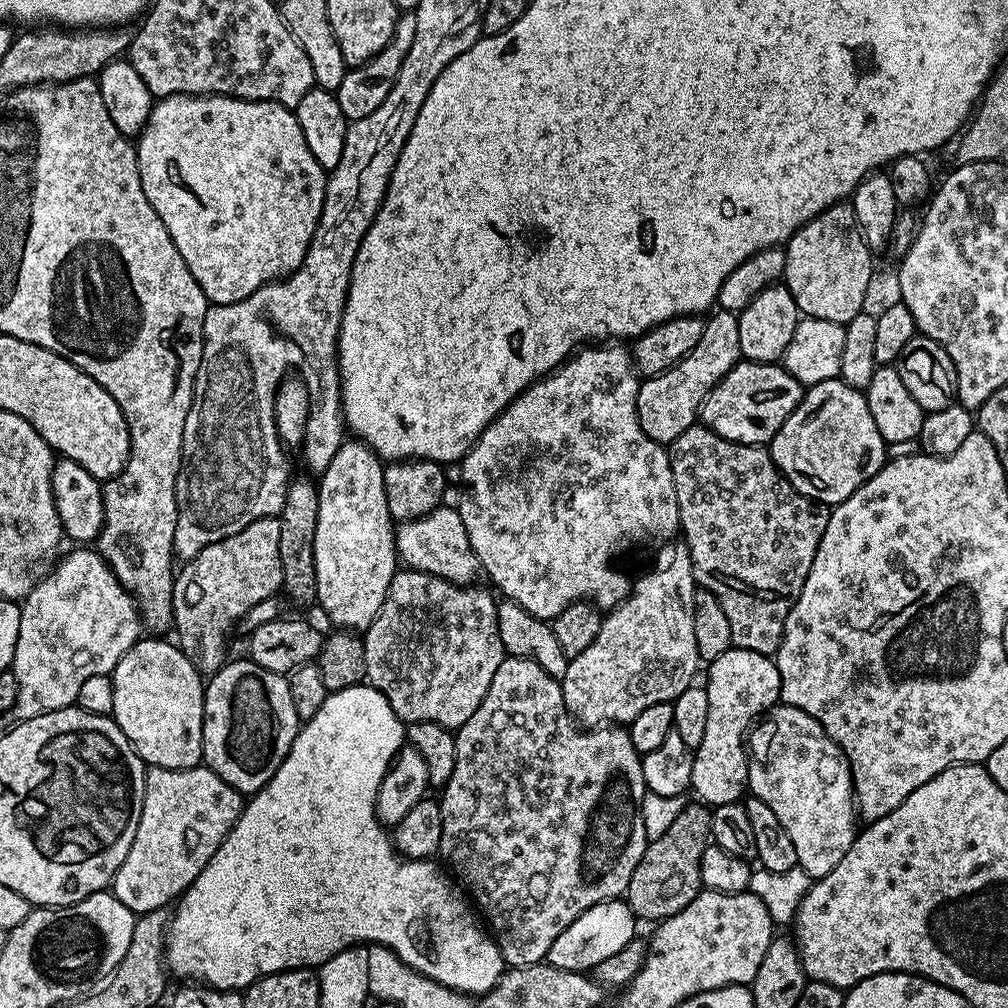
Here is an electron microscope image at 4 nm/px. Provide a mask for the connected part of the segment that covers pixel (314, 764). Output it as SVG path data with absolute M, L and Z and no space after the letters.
M367 682L355 684L346 690L328 693L326 702L322 702L318 714L314 714L314 718L303 721L300 733L290 746L290 754L286 754L274 778L270 778L270 782L266 782L266 786L259 788L245 803L238 822L228 831L228 836L222 842L222 846L218 846L210 862L206 862L202 874L198 874L198 878L194 878L192 885L179 897L175 905L176 912L174 908L170 916L168 938L164 945L167 971L171 975L173 972L174 975L181 976L184 982L195 982L200 986L220 988L224 992L235 992L247 990L254 981L275 972L289 972L291 968L315 969L330 958L334 958L334 954L347 948L380 944L383 948L390 949L402 962L406 962L406 966L410 966L416 972L421 972L426 978L442 986L453 988L456 992L479 998L492 989L500 980L500 975L506 971L506 965L500 953L500 947L490 935L489 929L478 919L465 893L457 887L453 877L439 863L435 864L437 862L435 859L409 860L401 856L396 850L389 829L381 824L376 816L376 799L378 790L382 786L382 778L388 767L391 766L397 752L405 747L405 744L406 725L404 721L397 718L394 710L390 710L390 702L386 702L383 694L371 684Z

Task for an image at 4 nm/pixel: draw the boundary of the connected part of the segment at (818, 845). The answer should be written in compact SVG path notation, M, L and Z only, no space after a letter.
M781 703L751 729L747 791L762 798L762 802L774 810L778 822L782 822L782 830L786 830L786 834L790 834L790 842L794 842L798 867L810 877L830 874L830 870L834 870L834 866L846 858L846 850L850 850L858 831L858 809L852 795L852 771L844 751L828 737L817 720L810 718L810 714Z

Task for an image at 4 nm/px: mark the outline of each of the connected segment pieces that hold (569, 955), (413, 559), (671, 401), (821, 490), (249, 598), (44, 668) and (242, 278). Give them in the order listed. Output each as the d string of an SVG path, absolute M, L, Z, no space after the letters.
M617 898L598 902L598 906L590 906L558 938L554 938L554 946L550 946L546 960L562 970L571 972L591 973L605 958L610 958L618 954L630 941L637 939L636 924L638 925L637 916L632 913L632 907L628 905L627 899Z
M441 506L430 514L426 514L417 520L405 520L396 528L396 554L401 561L404 560L409 569L414 572L429 572L438 578L448 580L451 584L471 585L477 575L481 575L482 569L474 550L470 546L470 538L466 538L466 526L462 526L462 518L455 507Z
M713 311L705 319L698 346L694 346L694 350L690 350L690 354L683 356L670 370L649 376L641 383L636 399L636 413L642 430L651 440L667 446L674 438L678 438L678 434L697 423L700 408L710 390L714 390L720 379L742 359L738 346L739 321L737 313Z
M837 378L813 384L805 391L798 407L790 414L790 418L786 418L786 422L782 422L778 434L774 434L770 451L776 469L791 482L798 494L819 504L835 506L850 498L854 490L861 488L884 467L885 447L882 434L878 434L878 425L870 415L867 395Z
M267 516L261 520L250 522L246 530L238 530L238 534L230 534L230 538L222 538L222 542L214 542L199 552L193 560L183 565L184 569L175 573L172 582L172 622L174 636L178 647L190 658L190 662L202 674L211 674L224 667L226 653L229 651L230 635L228 631L235 629L240 619L251 607L263 599L277 595L284 583L284 567L278 550L278 534L280 522L277 517Z
M76 546L71 550L73 552L65 560L63 557L43 580L39 580L20 604L18 646L14 646L10 669L18 682L18 698L10 713L16 722L73 707L78 690L82 690L82 682L86 682L86 678L111 674L142 636L140 609L136 607L136 601L118 582L99 551L88 546Z
M165 96L153 103L150 118L141 130L135 145L142 190L146 190L150 206L158 210L158 218L162 218L166 230L170 230L170 238L174 246L178 246L182 262L186 262L190 274L194 274L194 282L198 282L209 302L212 304L242 302L242 298L250 298L254 290L274 280L282 280L291 272L296 272L298 266L302 266L308 243L314 238L316 228L320 224L328 177L326 169L318 162L318 158L310 154L310 146L306 146L306 138L302 138L302 126L298 126L293 109L283 108L272 100L236 100L233 96Z

